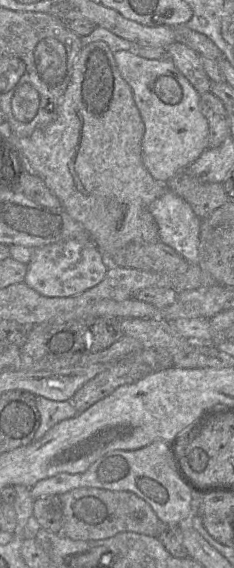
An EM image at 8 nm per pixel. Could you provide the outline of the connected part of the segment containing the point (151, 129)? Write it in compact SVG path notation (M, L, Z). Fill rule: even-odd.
M124 50L114 53L114 57L121 76L132 90L135 104L144 123L142 162L154 180L162 184L166 183L177 173L184 171L207 149L209 126L207 119L200 111L200 94L170 58L146 59Z

